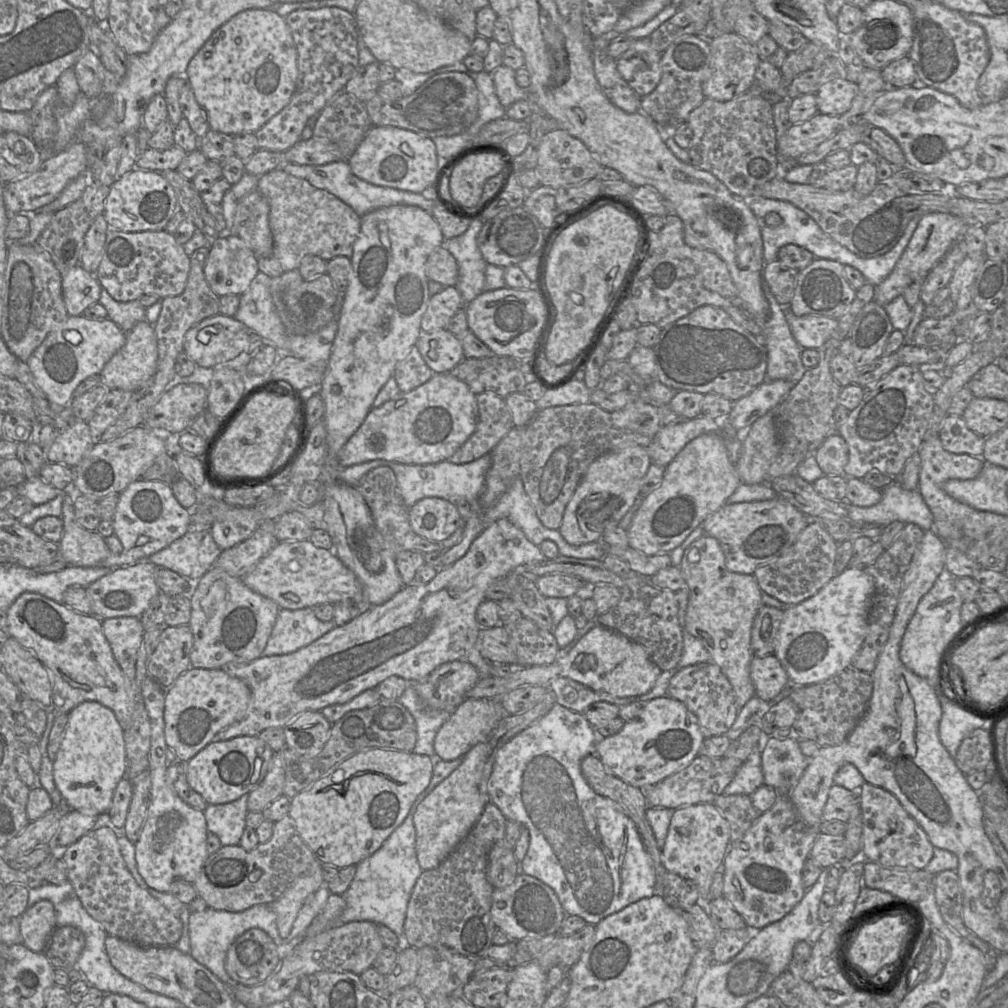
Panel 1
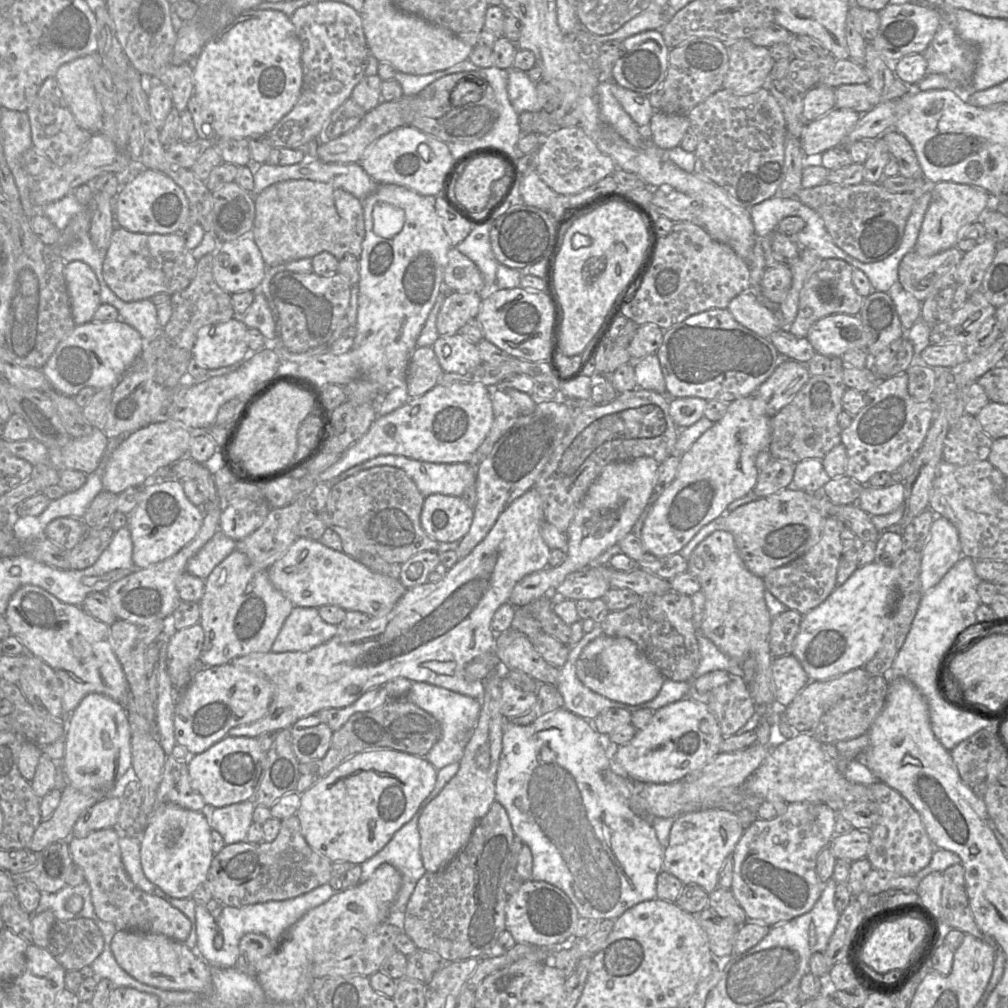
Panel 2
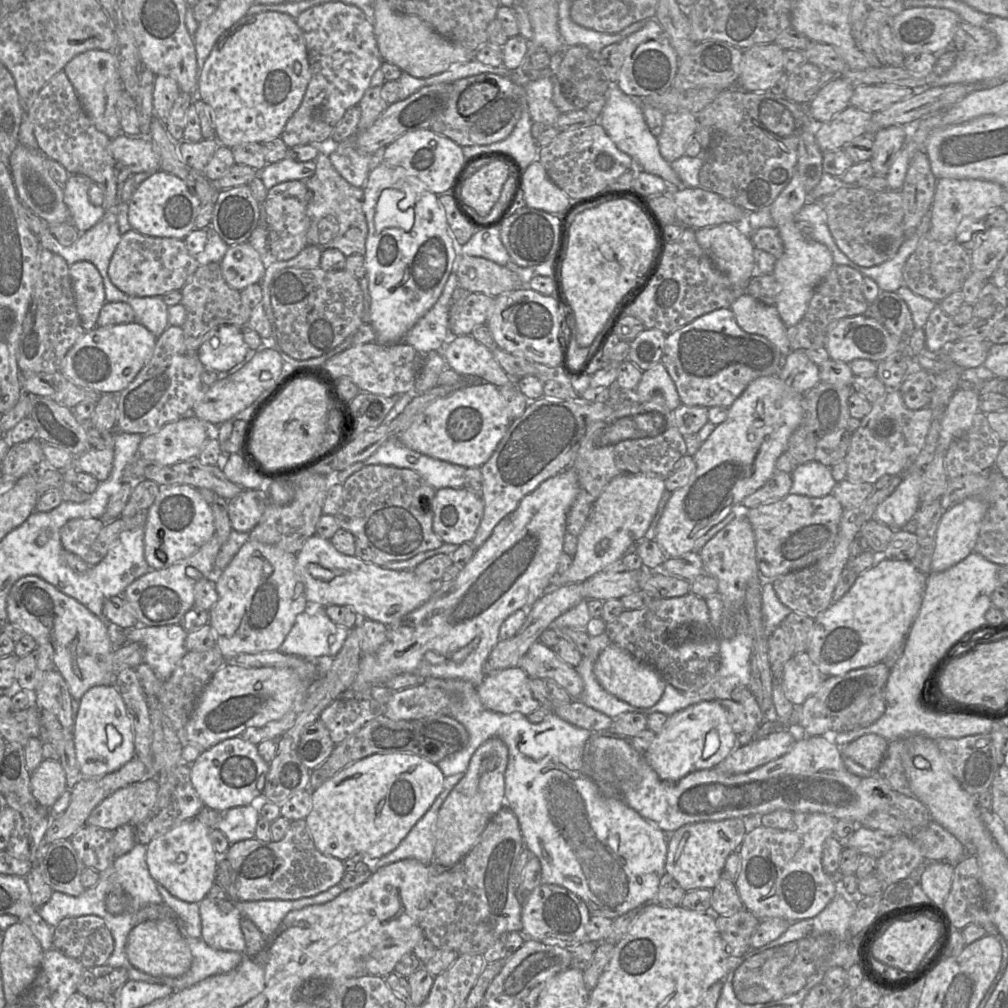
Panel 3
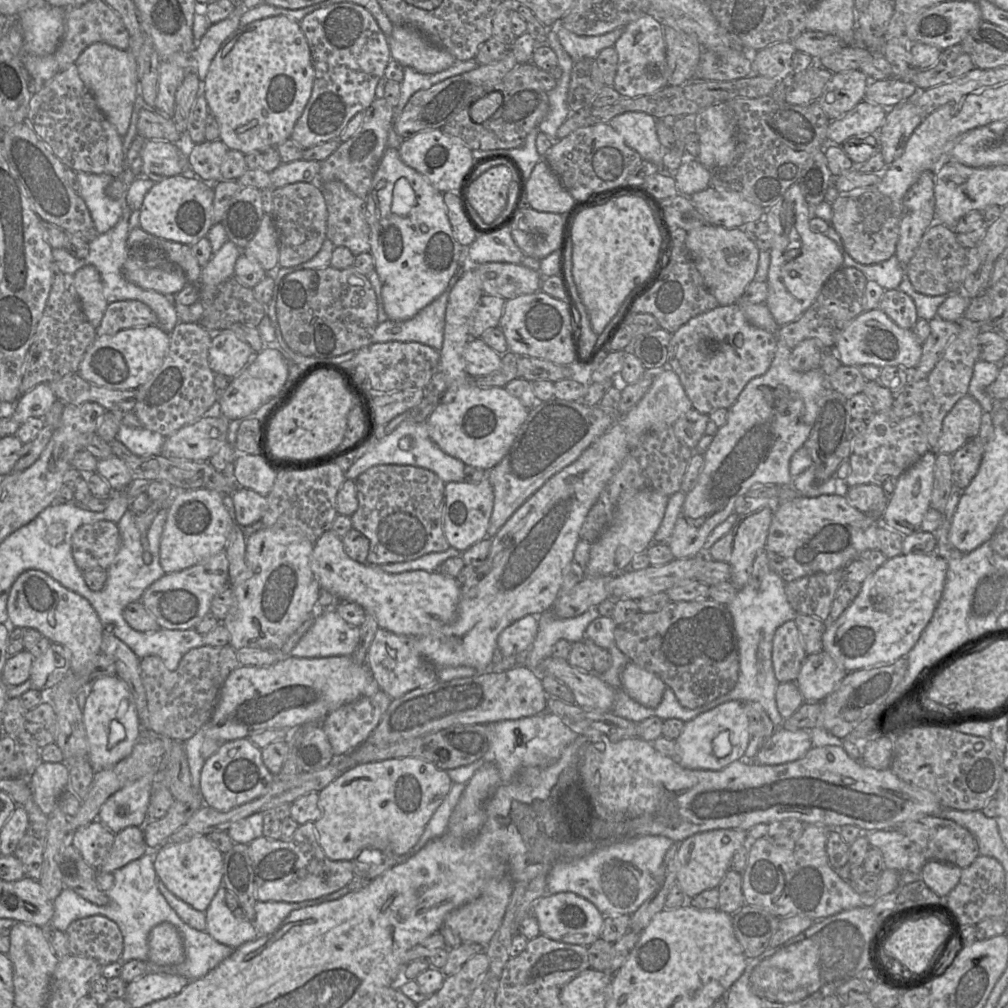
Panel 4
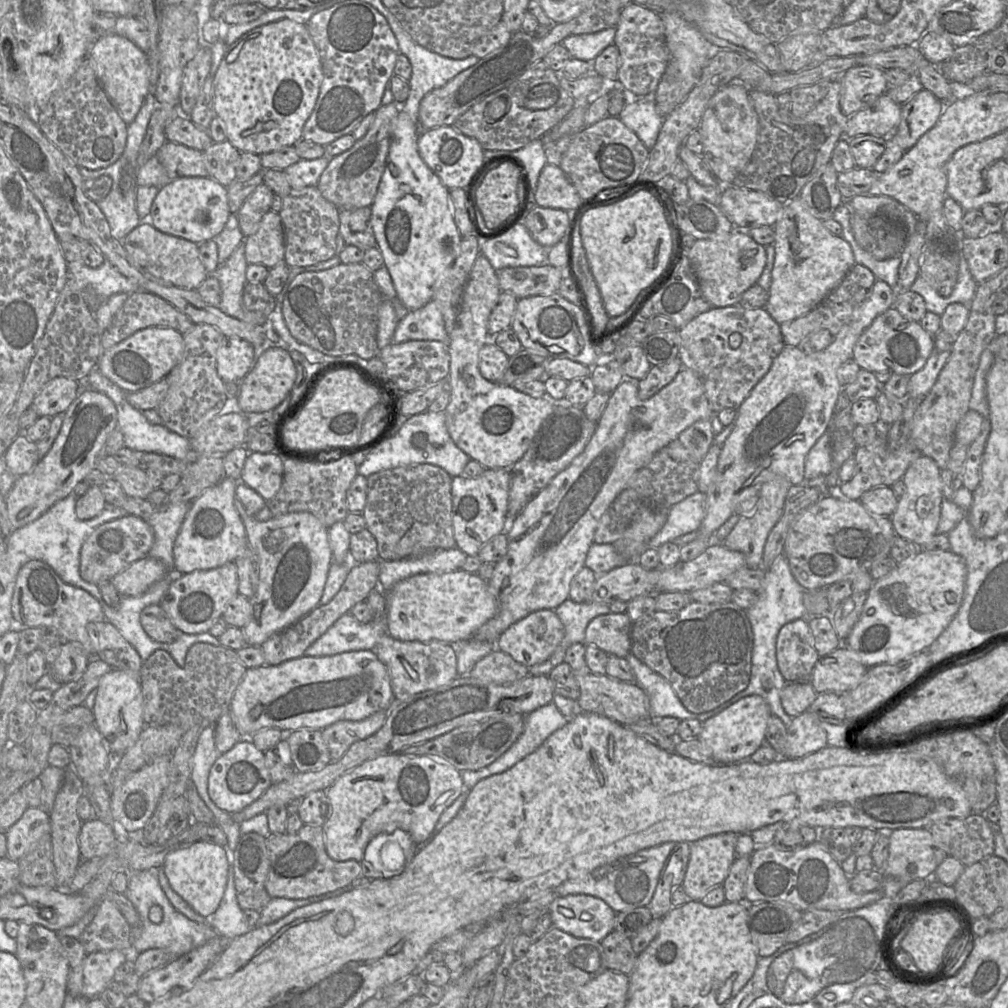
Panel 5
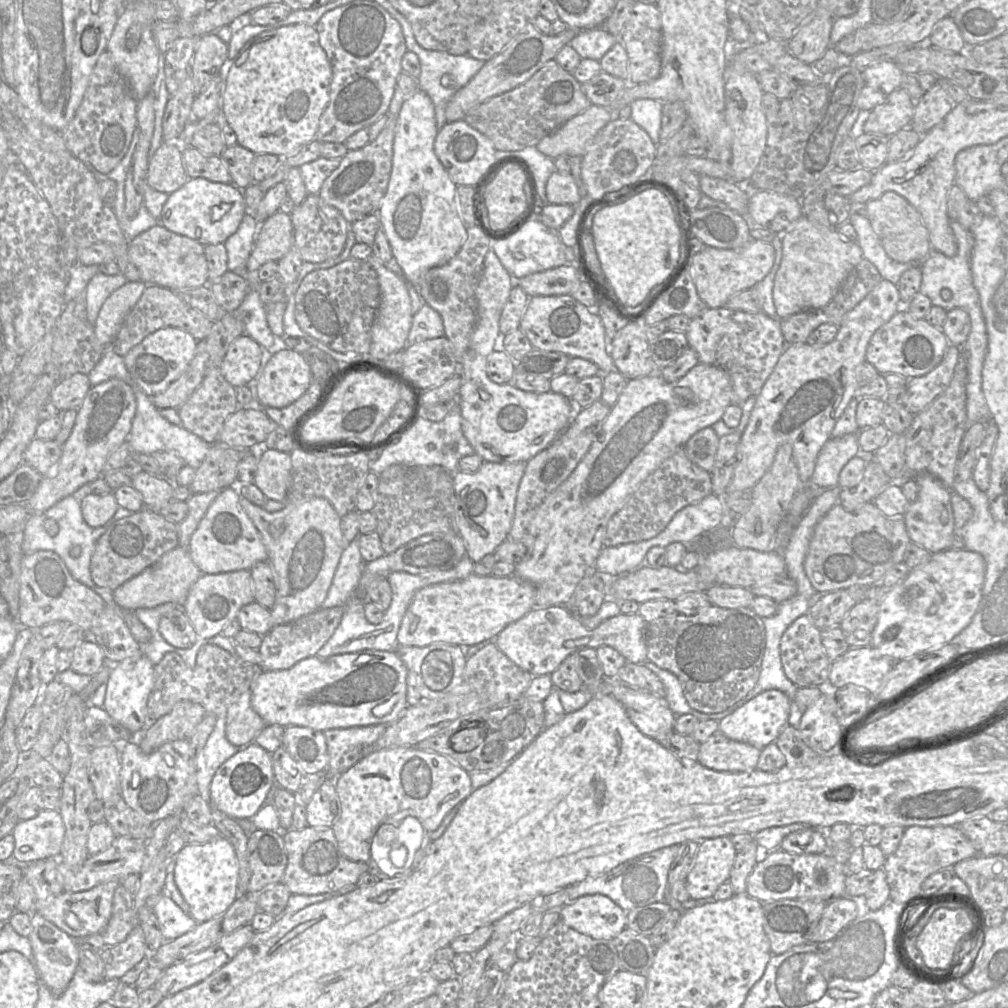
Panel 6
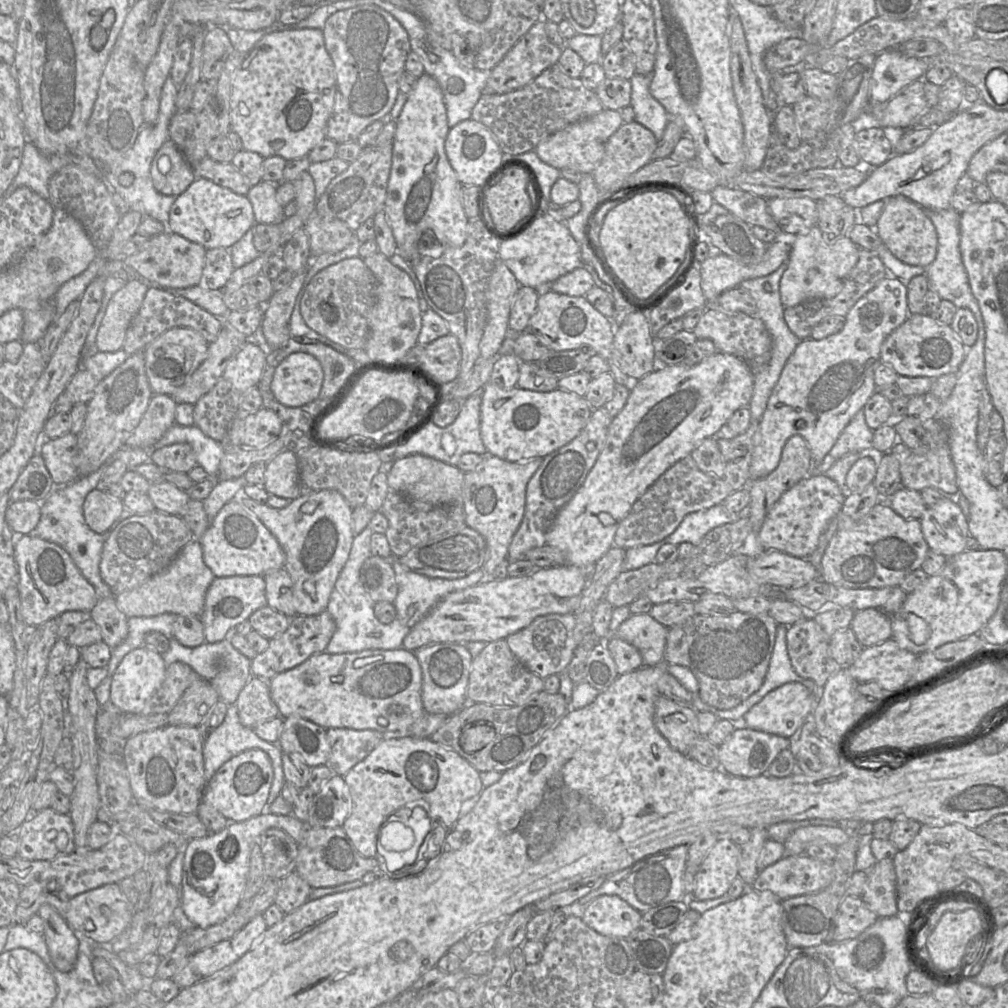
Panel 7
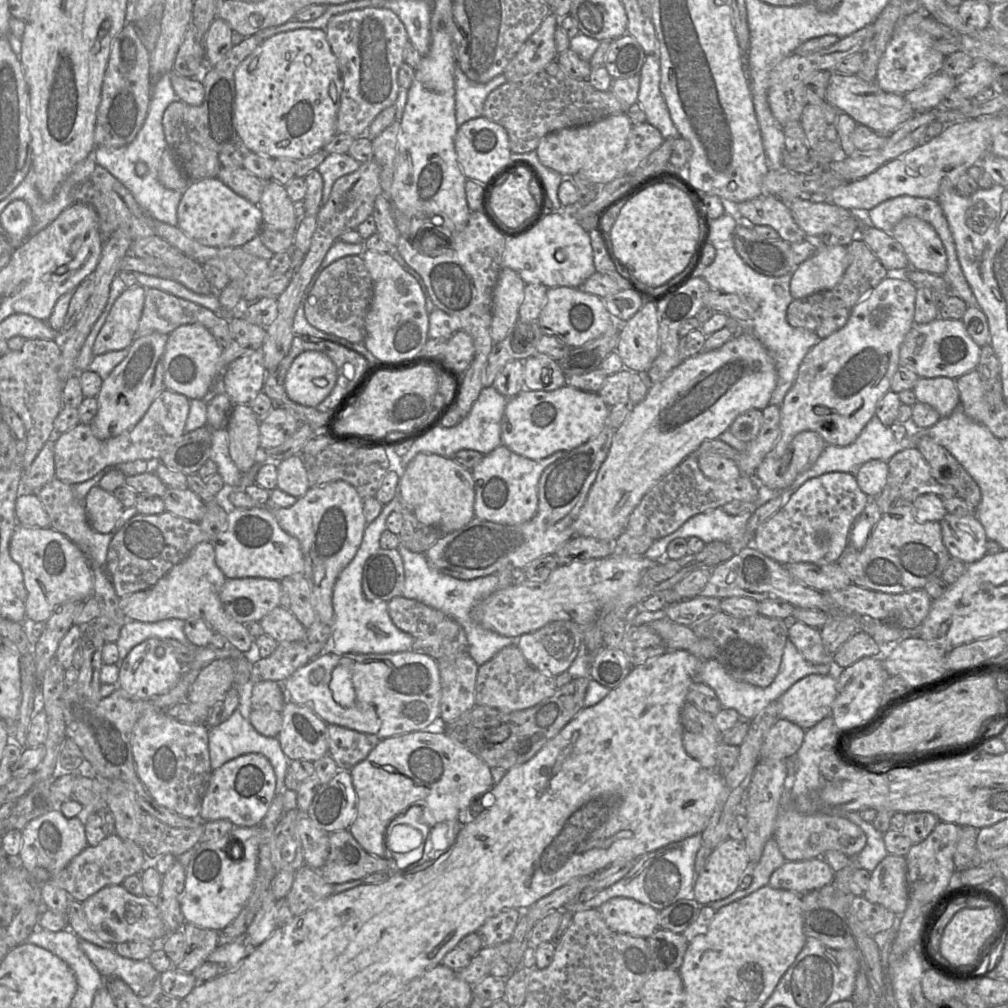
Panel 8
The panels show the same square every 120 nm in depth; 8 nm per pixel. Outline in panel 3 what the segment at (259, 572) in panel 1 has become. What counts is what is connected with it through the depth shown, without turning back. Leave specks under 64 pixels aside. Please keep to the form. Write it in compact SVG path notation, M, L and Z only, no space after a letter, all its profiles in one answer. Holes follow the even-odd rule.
M310 537L296 554L297 573L305 586L307 602L313 607L347 606L360 619L393 625L429 600L439 582L425 582L411 570L390 570L348 556L335 549L330 540Z

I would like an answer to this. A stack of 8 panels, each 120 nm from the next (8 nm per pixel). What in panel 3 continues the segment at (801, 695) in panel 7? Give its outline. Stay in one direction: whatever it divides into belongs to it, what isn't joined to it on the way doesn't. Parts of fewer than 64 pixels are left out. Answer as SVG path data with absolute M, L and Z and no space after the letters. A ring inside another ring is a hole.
M700 701L668 716L662 730L645 750L650 767L664 781L678 781L689 773L719 765L738 746L738 735L718 701Z

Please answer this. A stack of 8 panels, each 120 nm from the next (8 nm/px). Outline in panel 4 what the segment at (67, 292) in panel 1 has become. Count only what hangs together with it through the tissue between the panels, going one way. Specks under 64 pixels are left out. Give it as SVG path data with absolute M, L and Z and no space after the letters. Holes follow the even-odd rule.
M86 265L76 271L73 280L82 310L91 325L97 328L108 305L103 295L101 276L95 266Z

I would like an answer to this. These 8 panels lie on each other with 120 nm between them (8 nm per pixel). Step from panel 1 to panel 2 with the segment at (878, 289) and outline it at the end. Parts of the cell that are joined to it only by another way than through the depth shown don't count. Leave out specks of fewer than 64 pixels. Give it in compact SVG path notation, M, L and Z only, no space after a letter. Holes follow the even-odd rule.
M939 182L932 185L931 201L925 213L914 251L921 256L928 257L956 246L958 232L964 226L970 225L977 220L981 220L982 216L989 209L992 203L992 196L982 188L954 182Z

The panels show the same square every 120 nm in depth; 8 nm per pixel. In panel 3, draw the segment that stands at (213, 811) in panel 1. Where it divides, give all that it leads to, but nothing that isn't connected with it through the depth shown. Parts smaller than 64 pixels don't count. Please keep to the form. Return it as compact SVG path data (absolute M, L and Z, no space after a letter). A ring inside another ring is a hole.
M258 804L239 806L224 812L216 828L225 835L231 845L254 838L258 820Z

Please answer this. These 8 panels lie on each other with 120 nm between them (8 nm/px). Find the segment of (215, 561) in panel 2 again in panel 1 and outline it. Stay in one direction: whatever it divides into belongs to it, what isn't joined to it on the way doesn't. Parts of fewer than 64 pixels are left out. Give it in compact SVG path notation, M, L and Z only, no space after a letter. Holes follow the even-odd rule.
M189 530L166 548L149 556L147 561L197 582L213 567L221 551L210 530Z

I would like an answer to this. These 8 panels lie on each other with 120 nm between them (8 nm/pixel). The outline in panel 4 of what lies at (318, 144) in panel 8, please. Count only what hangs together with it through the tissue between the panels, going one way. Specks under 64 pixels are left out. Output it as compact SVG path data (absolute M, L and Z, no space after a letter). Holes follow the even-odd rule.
M278 15L239 26L213 58L202 82L202 94L220 127L219 139L243 154L276 147L289 139L311 96L314 77L310 48L299 23Z

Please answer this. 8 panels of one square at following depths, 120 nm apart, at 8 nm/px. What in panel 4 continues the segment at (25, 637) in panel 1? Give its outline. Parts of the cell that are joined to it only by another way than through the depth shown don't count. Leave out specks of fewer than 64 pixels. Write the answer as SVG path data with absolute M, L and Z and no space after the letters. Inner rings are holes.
M27 570L16 579L8 596L7 612L12 625L36 629L52 643L67 647L72 653L72 673L81 672L101 652L103 633L107 630L92 605L40 570Z

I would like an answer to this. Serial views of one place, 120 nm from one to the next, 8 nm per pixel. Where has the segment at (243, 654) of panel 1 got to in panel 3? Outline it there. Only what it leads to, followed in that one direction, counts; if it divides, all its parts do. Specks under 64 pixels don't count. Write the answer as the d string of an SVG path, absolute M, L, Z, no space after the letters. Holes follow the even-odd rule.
M248 540L230 563L215 575L218 600L209 610L209 625L216 633L216 647L226 661L237 655L278 651L292 629L296 617L309 606L305 586L297 573L296 554L287 553L275 546Z

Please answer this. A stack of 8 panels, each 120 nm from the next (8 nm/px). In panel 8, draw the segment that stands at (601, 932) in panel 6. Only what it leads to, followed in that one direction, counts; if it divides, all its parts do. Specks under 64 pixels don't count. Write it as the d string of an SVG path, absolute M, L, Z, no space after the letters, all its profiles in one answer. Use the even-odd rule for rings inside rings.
M614 897L597 909L607 926L619 933L647 938L659 928L659 911L631 898Z

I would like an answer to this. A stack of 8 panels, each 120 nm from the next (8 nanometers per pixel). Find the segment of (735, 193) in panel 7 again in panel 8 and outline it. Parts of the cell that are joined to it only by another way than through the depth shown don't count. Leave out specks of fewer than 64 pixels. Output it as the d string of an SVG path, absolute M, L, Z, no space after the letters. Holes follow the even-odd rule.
M759 196L752 200L733 205L732 210L750 226L770 226L778 232L780 238L790 244L807 239L804 231L792 217L788 203L776 196Z

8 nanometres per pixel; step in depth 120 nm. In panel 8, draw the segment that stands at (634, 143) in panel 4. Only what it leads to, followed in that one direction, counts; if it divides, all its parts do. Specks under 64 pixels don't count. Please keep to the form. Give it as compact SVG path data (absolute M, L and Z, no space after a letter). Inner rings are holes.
M658 52L647 55L639 75L637 103L646 115L646 122L656 127L664 139L677 137L677 129L660 90L661 72Z

